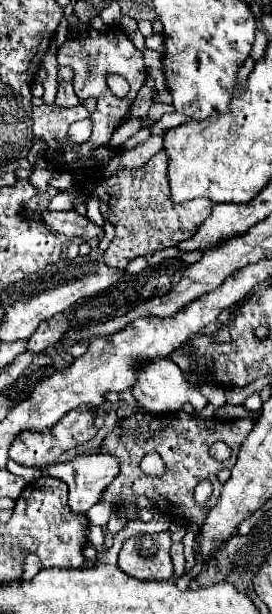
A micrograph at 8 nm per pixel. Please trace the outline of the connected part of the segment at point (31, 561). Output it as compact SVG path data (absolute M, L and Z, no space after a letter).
M27 553L25 559L23 559L23 577L25 577L25 579L33 579L33 577L39 573L39 569L41 569L41 565L39 565L37 555Z

